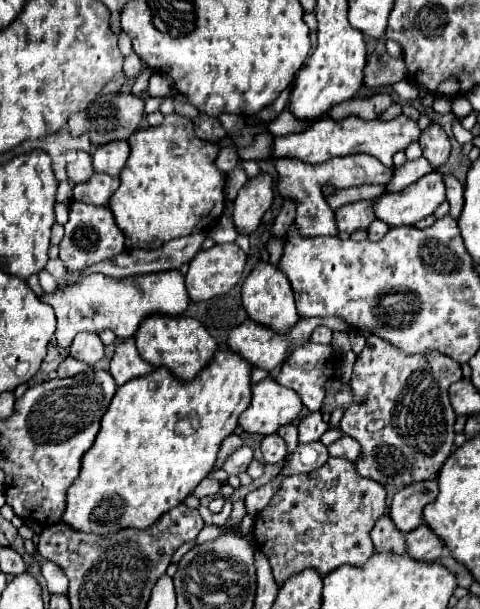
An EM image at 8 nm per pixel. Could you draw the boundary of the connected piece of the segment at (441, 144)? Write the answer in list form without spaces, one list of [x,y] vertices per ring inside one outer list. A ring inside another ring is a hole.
[[[432,122],[428,128],[422,130],[420,134],[420,146],[424,150],[424,158],[434,166],[440,168],[450,154],[450,138],[442,130],[438,122]]]

